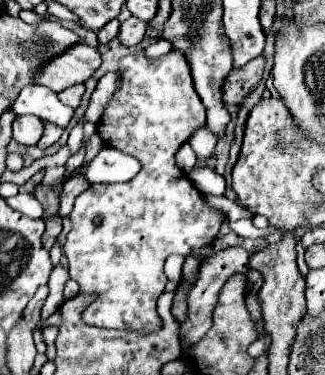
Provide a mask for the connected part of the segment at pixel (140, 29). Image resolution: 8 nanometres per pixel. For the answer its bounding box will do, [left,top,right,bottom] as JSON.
[119,16,147,46]

